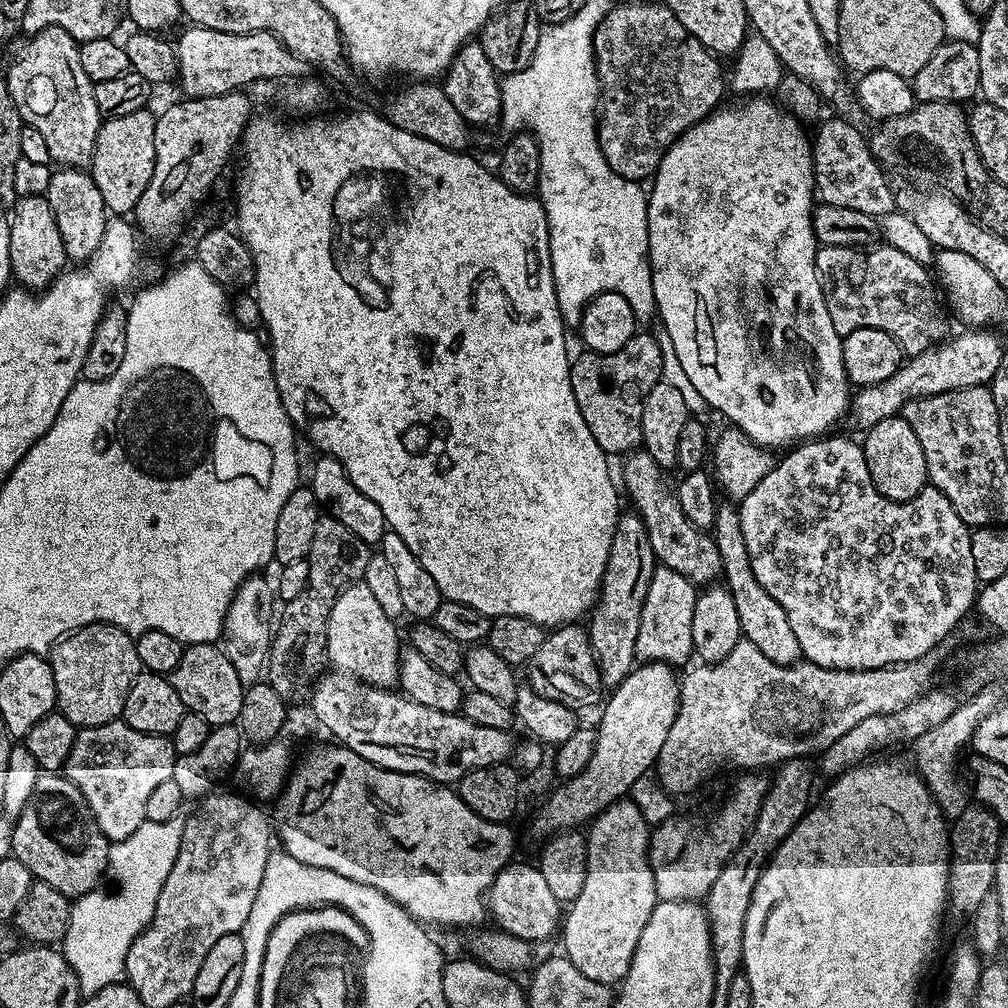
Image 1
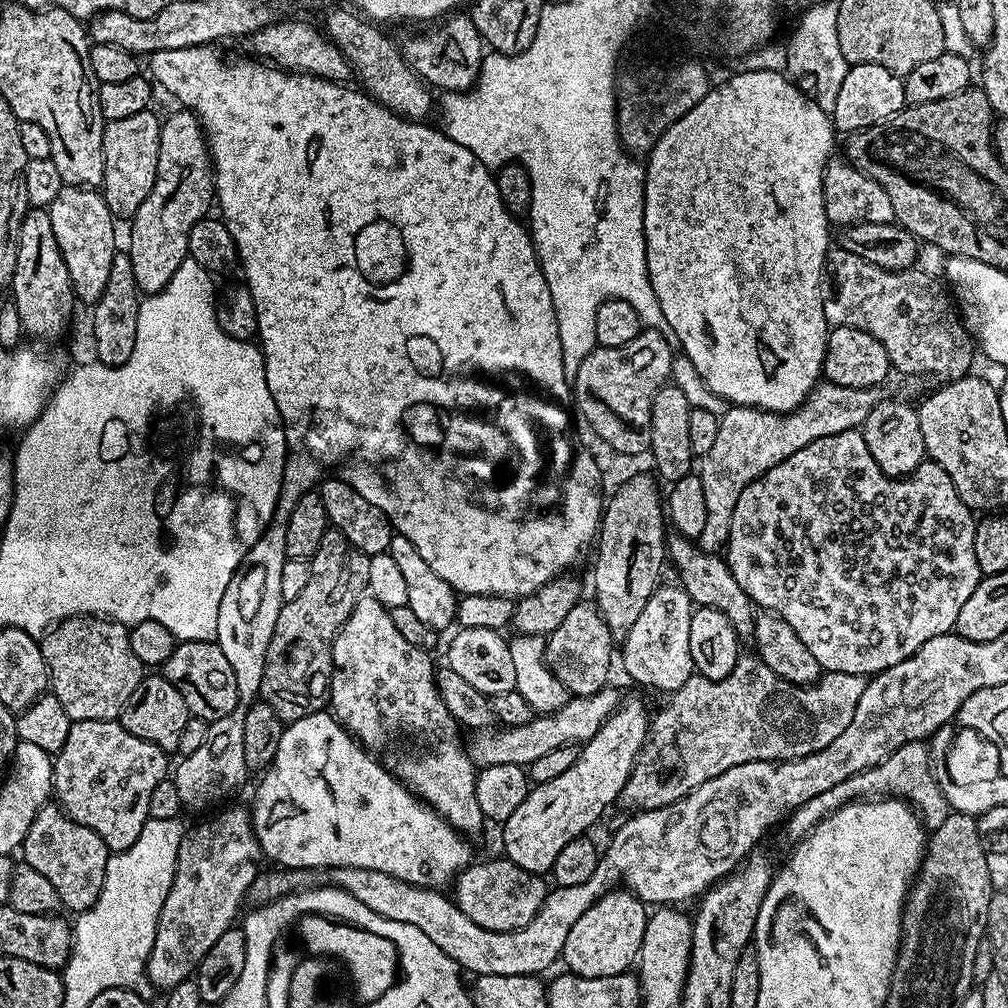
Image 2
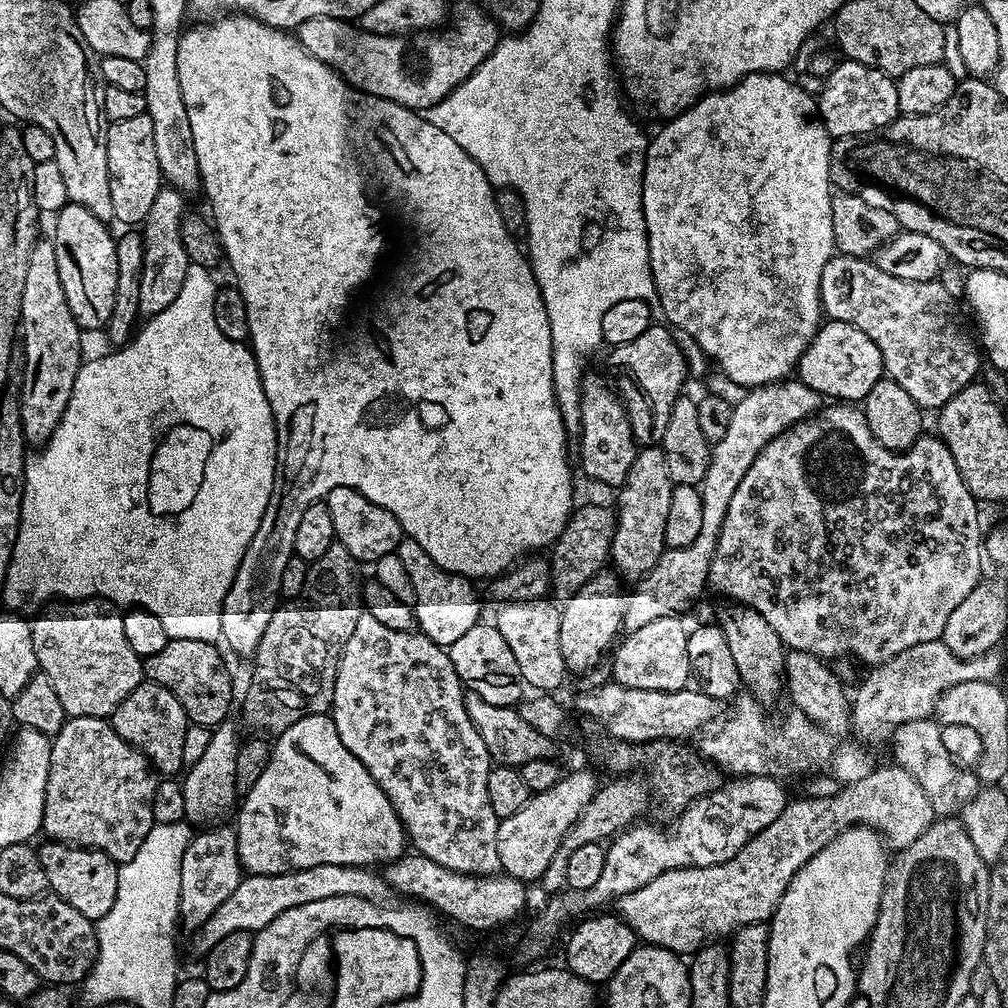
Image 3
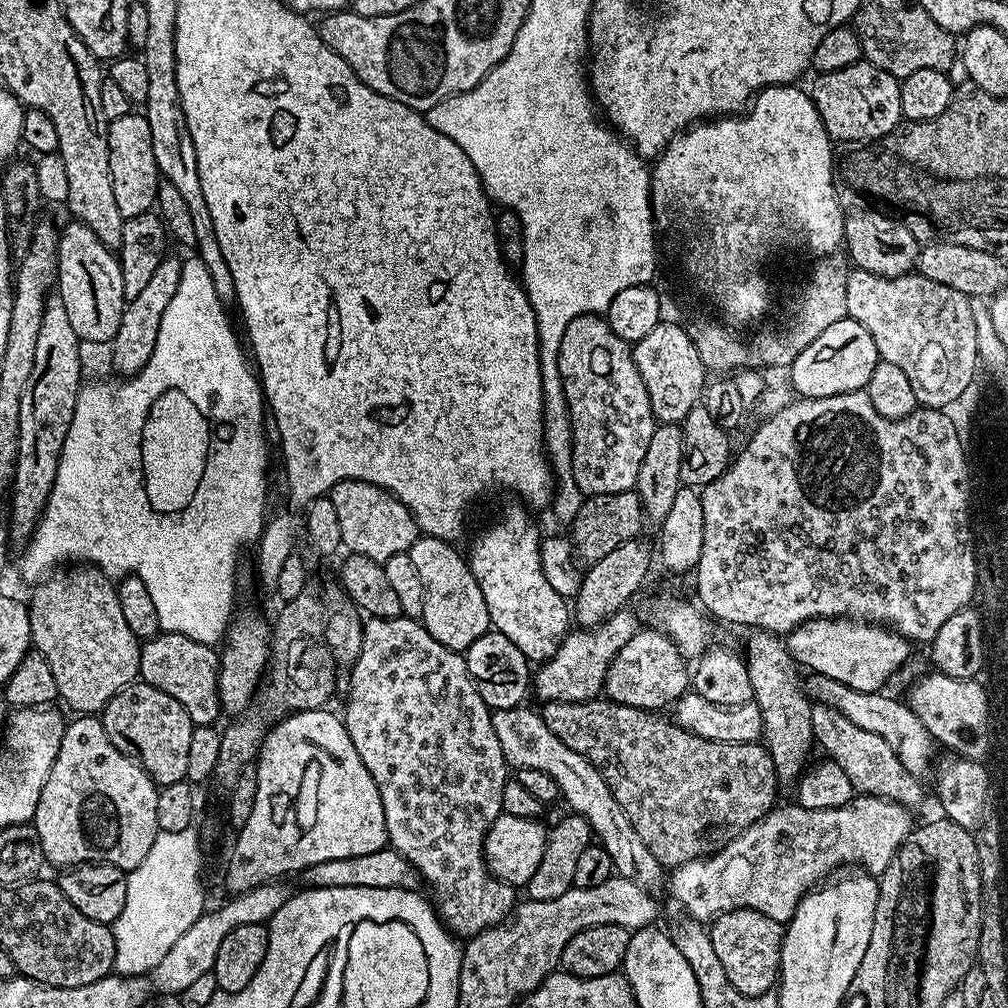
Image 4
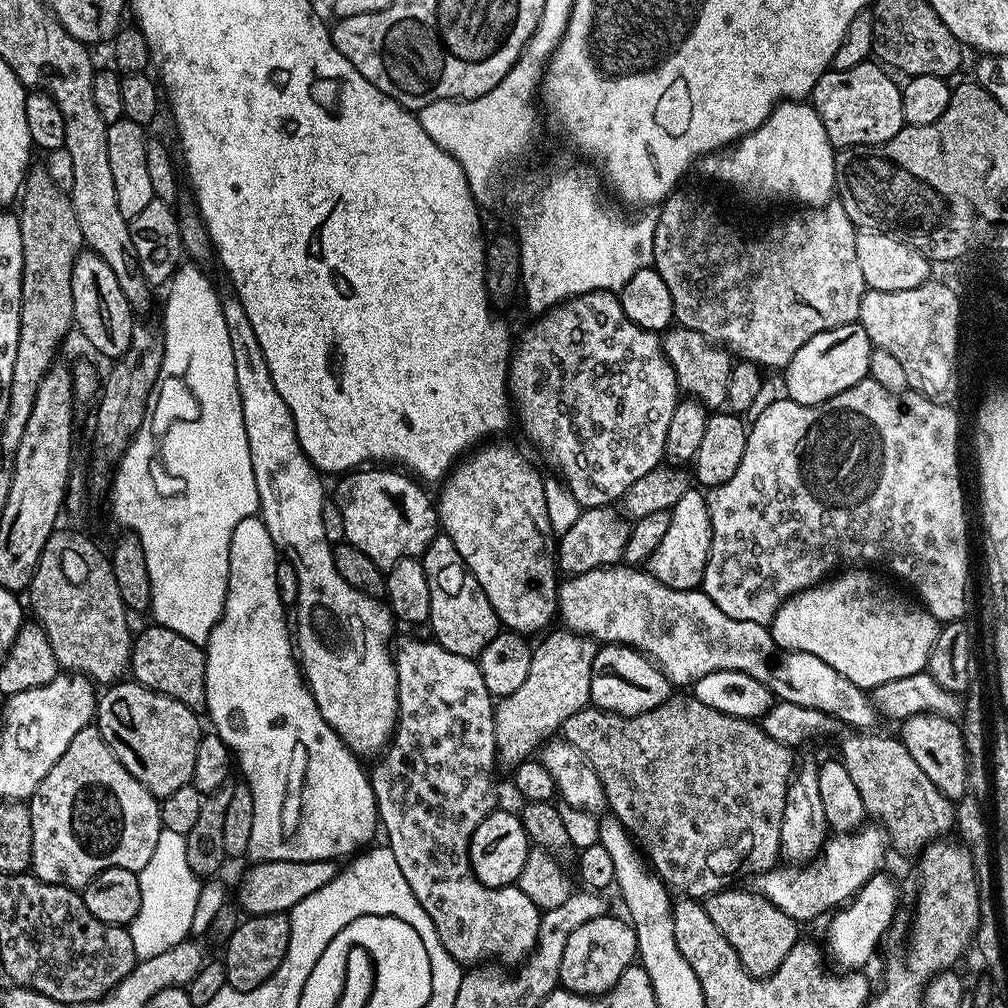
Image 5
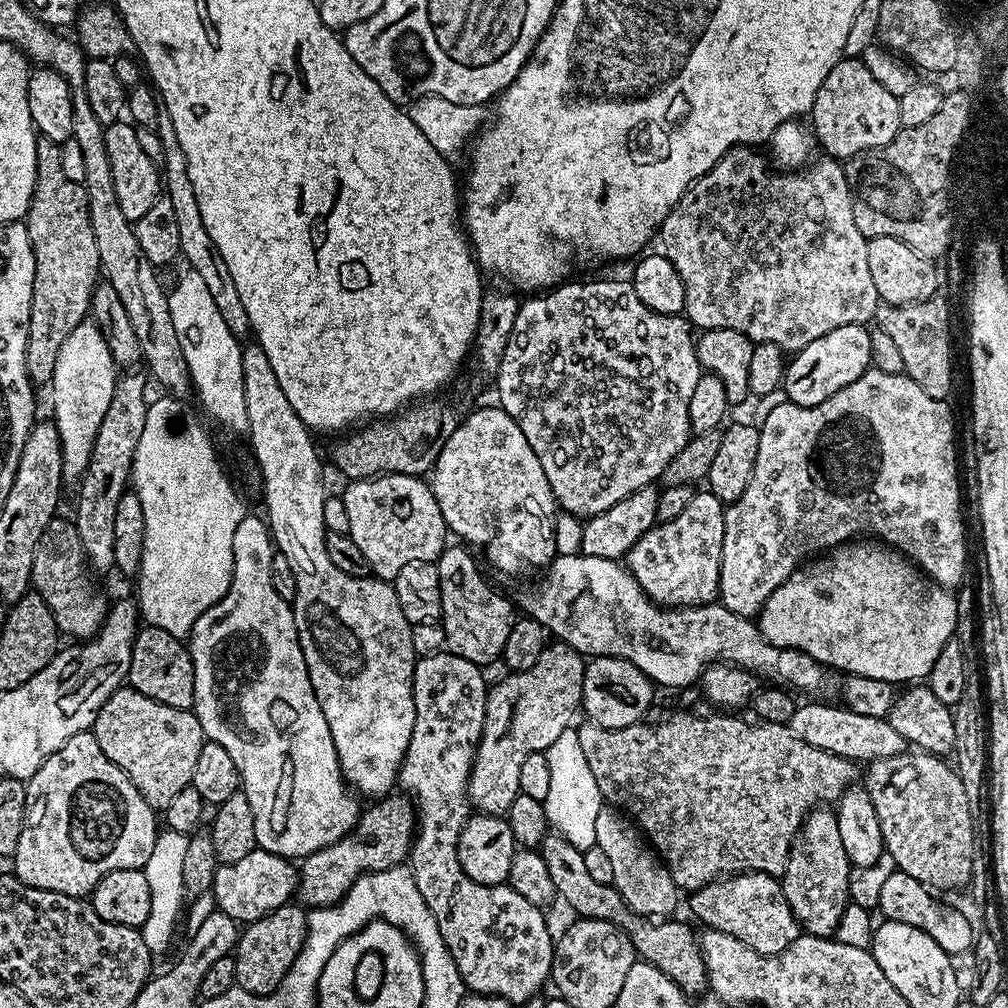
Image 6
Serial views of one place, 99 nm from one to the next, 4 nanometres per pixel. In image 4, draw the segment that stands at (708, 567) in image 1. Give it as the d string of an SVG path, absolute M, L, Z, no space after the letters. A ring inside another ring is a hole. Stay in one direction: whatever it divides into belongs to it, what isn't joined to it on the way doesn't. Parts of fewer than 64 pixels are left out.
M763 630L751 633L748 645L742 648L748 665L754 703L762 714L763 743L776 767L776 778L781 785L795 785L809 763L808 751L814 748L812 739L812 709L809 697L800 693L798 665L788 653L788 645L779 635Z

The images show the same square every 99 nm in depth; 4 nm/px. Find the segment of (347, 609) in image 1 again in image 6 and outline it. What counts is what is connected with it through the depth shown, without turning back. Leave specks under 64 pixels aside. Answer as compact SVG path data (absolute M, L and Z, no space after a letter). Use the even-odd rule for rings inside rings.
M447 650L432 652L429 656L421 655L417 659L412 679L416 721L414 734L410 736L410 746L400 767L398 788L410 797L416 809L417 826L410 853L410 871L418 886L418 894L422 894L430 914L434 914L434 922L438 922L442 942L446 942L446 950L465 989L481 996L501 996L513 1006L522 1006L527 1000L537 999L544 984L546 988L549 983L554 932L552 936L542 909L526 902L526 898L509 888L507 883L474 882L458 862L458 838L470 815L468 779L482 738L490 687L489 681L484 681L480 672L483 672L481 665Z

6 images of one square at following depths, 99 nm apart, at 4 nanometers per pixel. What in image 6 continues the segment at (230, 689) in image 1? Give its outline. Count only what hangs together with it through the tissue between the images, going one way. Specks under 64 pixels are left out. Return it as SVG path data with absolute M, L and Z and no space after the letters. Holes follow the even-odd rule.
M141 627L132 647L126 684L127 687L138 690L138 694L154 698L154 702L191 709L194 705L194 662L189 645L181 637L166 634L166 630L161 628Z

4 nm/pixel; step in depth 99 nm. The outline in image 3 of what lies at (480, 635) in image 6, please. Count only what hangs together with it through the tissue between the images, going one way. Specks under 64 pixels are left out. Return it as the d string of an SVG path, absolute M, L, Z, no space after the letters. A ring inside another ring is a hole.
M401 539L398 555L402 558L402 566L406 566L406 574L410 574L410 582L414 586L414 611L419 631L435 644L449 646L478 623L481 619L480 600L472 589L475 588L473 581L466 576L439 568L430 558L430 554L426 554L426 550L422 550L422 546L418 546L418 542L413 540Z

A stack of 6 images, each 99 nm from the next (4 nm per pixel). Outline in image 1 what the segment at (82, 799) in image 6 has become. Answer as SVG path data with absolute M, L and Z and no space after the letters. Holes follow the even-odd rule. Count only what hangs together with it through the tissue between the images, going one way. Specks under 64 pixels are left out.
M123 719L77 731L74 750L62 772L80 788L93 820L109 842L125 840L144 824L146 801L156 787L172 779L177 758L171 739L134 730Z

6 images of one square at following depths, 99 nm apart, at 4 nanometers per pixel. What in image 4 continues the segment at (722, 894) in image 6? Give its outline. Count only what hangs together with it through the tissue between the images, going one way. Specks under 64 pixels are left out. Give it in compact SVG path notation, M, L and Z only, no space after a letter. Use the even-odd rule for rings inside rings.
M735 908L711 921L714 954L718 954L718 962L722 962L734 990L742 990L747 996L765 996L777 987L784 929L785 925L774 922L774 918L749 908Z

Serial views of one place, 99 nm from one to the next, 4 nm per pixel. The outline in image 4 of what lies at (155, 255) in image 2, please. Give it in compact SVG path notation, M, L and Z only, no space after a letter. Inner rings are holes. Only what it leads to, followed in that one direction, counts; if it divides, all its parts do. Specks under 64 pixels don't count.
M165 255L164 261L154 270L150 283L141 290L138 298L127 301L124 305L122 322L117 336L111 340L113 346L113 369L121 372L121 377L136 376L150 362L150 354L154 354L154 346L158 343L158 330L162 326L162 314L166 314L166 306L170 306L170 298L178 290L178 278L182 278L181 257Z

